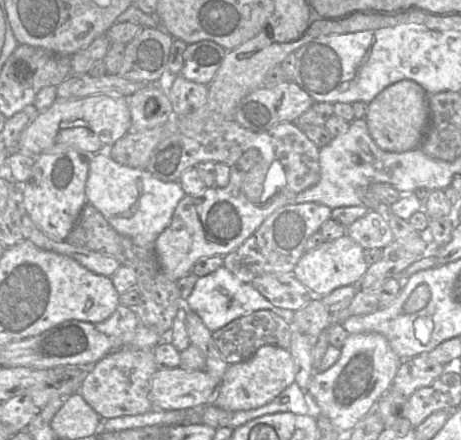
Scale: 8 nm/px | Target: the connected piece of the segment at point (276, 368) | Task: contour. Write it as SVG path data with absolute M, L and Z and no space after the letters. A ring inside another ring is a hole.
M264 345L247 360L228 366L210 403L226 411L256 409L270 403L293 382L295 365L290 351Z

